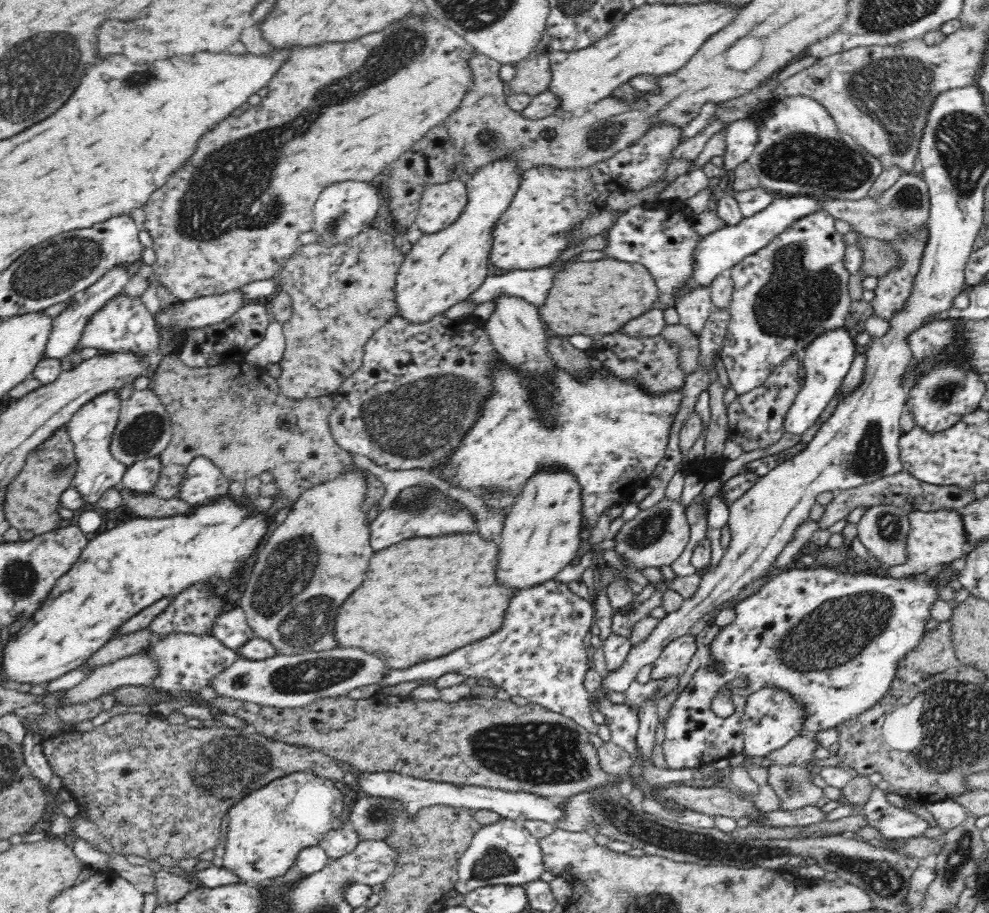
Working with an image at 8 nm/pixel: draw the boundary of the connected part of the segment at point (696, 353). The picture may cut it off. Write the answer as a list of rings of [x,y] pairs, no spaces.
[[[680,324],[668,325],[660,332],[660,336],[670,345],[678,347],[678,363],[686,375],[692,374],[703,365],[700,363],[700,338],[690,329]]]

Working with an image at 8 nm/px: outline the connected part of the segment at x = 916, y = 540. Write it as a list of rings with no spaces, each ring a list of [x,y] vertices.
[[[940,508],[940,510],[921,510],[910,511],[909,521],[911,524],[908,533],[908,555],[910,562],[904,565],[892,566],[892,568],[883,567],[883,575],[887,575],[894,579],[903,579],[906,575],[916,573],[926,573],[928,570],[936,567],[942,567],[948,564],[961,563],[967,552],[968,545],[967,532],[963,525],[963,518],[958,510],[950,510],[949,508]]]

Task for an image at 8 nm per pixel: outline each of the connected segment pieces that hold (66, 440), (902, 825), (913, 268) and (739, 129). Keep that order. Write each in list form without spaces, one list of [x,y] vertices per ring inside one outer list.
[[[67,424],[60,426],[50,438],[42,440],[42,444],[38,444],[26,456],[22,470],[16,472],[12,482],[6,486],[2,504],[6,521],[19,530],[22,541],[28,541],[56,528],[60,519],[57,512],[61,508],[58,498],[62,492],[72,487],[77,468],[74,443],[67,434]]]
[[[874,787],[868,802],[861,807],[867,827],[878,830],[879,836],[887,839],[922,837],[929,827],[922,818],[891,804],[887,792]]]
[[[924,222],[924,224],[922,224],[918,230],[914,230],[914,232],[902,230],[902,232],[898,232],[898,238],[894,238],[894,240],[884,240],[894,249],[894,251],[896,251],[896,253],[898,253],[900,264],[894,266],[892,270],[888,270],[886,274],[878,276],[877,286],[873,290],[874,298],[869,302],[870,305],[872,305],[873,316],[890,322],[891,318],[905,307],[911,295],[914,279],[920,270],[922,255],[928,239],[929,226]]]
[[[738,119],[727,126],[725,134],[726,152],[723,156],[726,170],[735,168],[751,158],[753,148],[758,144],[758,123],[754,120]]]

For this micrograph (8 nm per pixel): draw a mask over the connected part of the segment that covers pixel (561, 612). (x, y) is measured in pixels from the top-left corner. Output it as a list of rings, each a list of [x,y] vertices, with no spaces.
[[[548,580],[540,586],[518,592],[510,600],[510,608],[506,610],[502,627],[494,631],[494,634],[453,650],[450,654],[419,662],[410,668],[388,670],[380,686],[385,690],[387,687],[419,680],[436,682],[442,676],[450,673],[457,673],[464,677],[472,676],[478,680],[488,679],[494,685],[504,689],[510,696],[524,697],[528,703],[543,706],[552,712],[571,718],[576,724],[584,727],[590,733],[598,734],[604,742],[608,742],[610,741],[610,729],[605,723],[598,725],[592,719],[591,695],[584,687],[585,675],[589,668],[584,638],[594,621],[595,609],[588,599],[574,594],[562,582]]]

